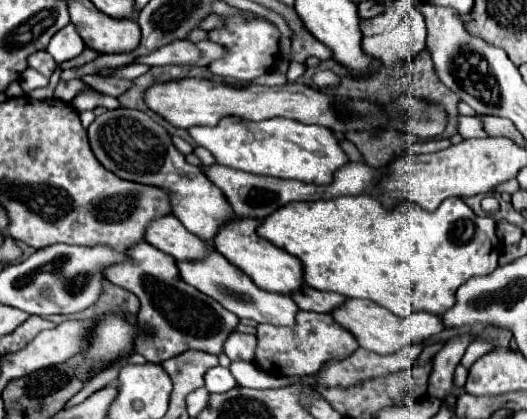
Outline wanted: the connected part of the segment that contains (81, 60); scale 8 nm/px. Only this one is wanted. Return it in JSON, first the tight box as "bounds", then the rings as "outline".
{"bounds":[66,47,100,67],"outline":[[[86,47],[76,59],[70,59],[70,61],[66,61],[66,67],[80,67],[80,65],[86,65],[86,63],[90,63],[90,61],[94,61],[96,57],[98,57],[100,53],[98,51],[94,51],[94,49],[90,49],[90,47]]]}

